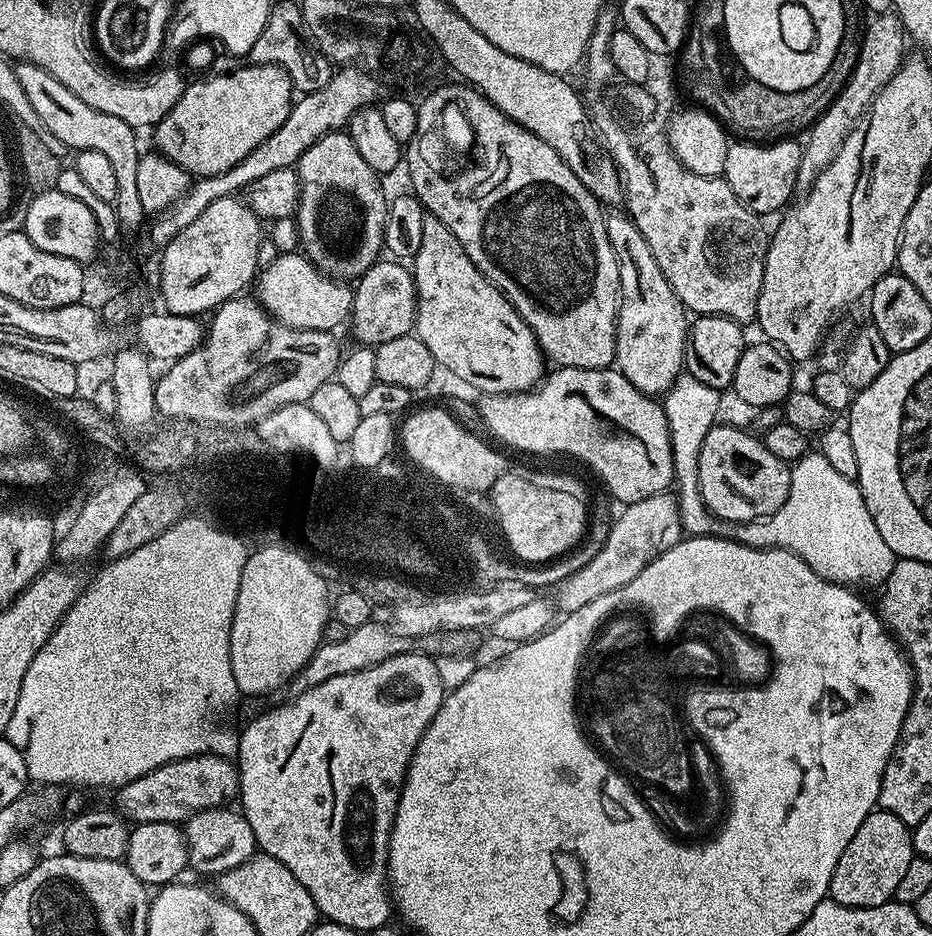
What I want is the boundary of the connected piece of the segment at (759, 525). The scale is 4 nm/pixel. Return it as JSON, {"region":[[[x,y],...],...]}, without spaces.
{"region":[[[681,374],[679,378],[674,382],[674,386],[670,391],[665,392],[662,397],[662,407],[664,413],[666,414],[666,422],[668,423],[668,428],[672,431],[672,454],[675,457],[674,460],[674,484],[675,487],[680,487],[680,489],[674,492],[676,502],[680,506],[680,526],[681,529],[688,536],[722,536],[725,538],[731,537],[734,532],[734,538],[739,542],[739,544],[745,544],[751,548],[785,548],[788,552],[793,552],[796,556],[801,556],[802,559],[810,566],[810,570],[814,570],[814,574],[818,574],[822,578],[826,578],[830,582],[835,584],[842,584],[845,586],[860,586],[856,584],[876,584],[875,586],[883,585],[884,579],[890,574],[890,570],[895,566],[898,557],[892,553],[890,546],[886,546],[886,541],[882,539],[882,534],[878,534],[878,526],[874,526],[874,518],[870,518],[870,510],[866,510],[866,502],[862,498],[860,493],[860,486],[855,480],[850,478],[842,478],[842,474],[838,474],[838,470],[834,470],[830,466],[830,462],[826,462],[826,458],[822,458],[819,451],[812,450],[809,451],[807,456],[804,456],[801,460],[795,461],[791,465],[792,469],[792,481],[790,482],[790,494],[786,498],[786,502],[782,502],[782,506],[778,506],[778,510],[767,518],[761,518],[758,520],[750,520],[747,524],[734,525],[730,523],[729,520],[718,520],[716,515],[707,508],[702,502],[702,494],[700,493],[700,487],[696,484],[696,456],[700,452],[700,447],[702,442],[706,438],[706,434],[710,429],[714,427],[717,423],[718,417],[716,415],[720,412],[720,396],[721,393],[717,389],[706,386],[706,382],[698,382],[698,378],[689,376],[687,374]]]}

